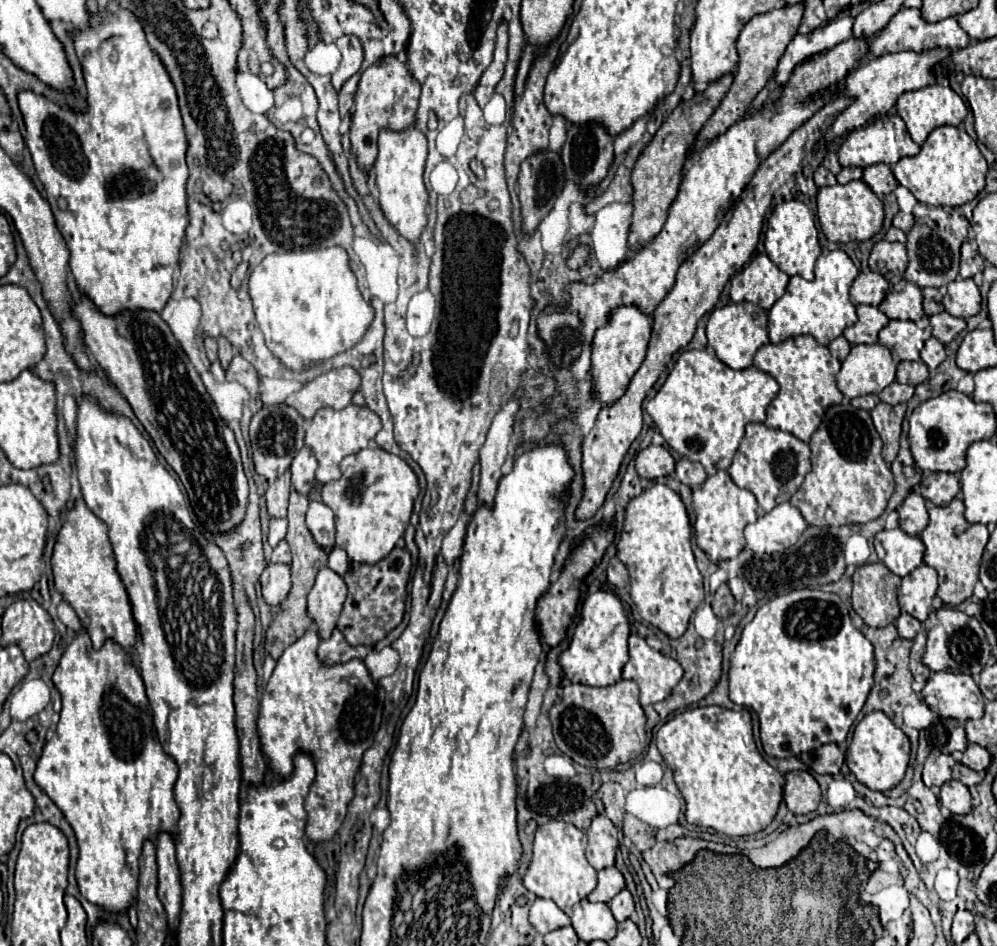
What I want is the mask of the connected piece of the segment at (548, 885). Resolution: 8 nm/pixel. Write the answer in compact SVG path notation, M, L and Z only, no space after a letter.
M550 820L536 828L534 856L524 876L524 886L540 898L550 898L564 912L572 914L572 906L584 900L596 888L596 870L588 864L586 856L586 834L574 824Z

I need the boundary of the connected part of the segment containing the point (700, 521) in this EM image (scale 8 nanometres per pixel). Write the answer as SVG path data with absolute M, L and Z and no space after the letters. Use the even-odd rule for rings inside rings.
M720 470L714 476L708 476L704 484L692 490L692 508L696 514L696 520L694 520L696 544L700 550L706 552L706 556L712 562L736 558L740 550L744 548L742 532L746 524L756 522L758 518L756 516L758 506L756 506L756 498L752 496L752 492L738 488L726 470Z

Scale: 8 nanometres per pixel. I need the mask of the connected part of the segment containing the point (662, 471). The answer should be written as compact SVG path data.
M648 446L636 456L636 472L646 480L660 480L674 474L674 458L664 446Z

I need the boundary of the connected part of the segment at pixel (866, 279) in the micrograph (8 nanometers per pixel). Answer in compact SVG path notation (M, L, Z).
M868 272L860 274L852 288L850 288L850 298L854 304L868 304L868 306L878 306L884 296L890 292L890 284L884 276L878 272Z

